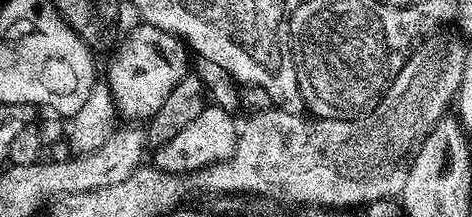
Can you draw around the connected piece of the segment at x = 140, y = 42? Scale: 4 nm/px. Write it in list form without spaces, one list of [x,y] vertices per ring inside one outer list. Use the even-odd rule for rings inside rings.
[[[139,23],[139,26],[116,44],[107,65],[106,84],[110,86],[111,98],[118,112],[128,117],[128,122],[143,123],[150,119],[169,91],[189,73],[189,55],[184,42],[174,33],[166,33],[156,25]]]

